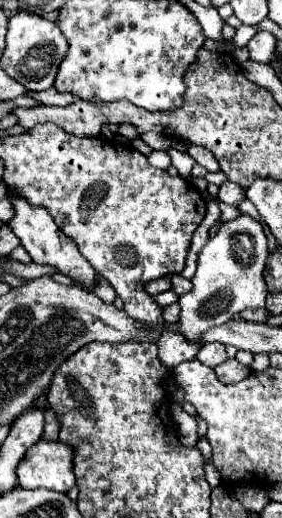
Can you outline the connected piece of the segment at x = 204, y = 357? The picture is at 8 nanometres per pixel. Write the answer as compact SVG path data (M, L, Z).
M204 343L204 347L200 347L196 359L208 367L216 367L226 361L224 345L222 343Z

